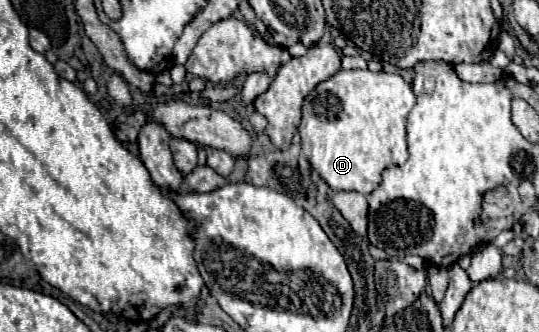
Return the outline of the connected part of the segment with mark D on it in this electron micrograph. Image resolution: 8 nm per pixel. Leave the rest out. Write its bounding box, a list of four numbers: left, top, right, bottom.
[298,70,416,196]

